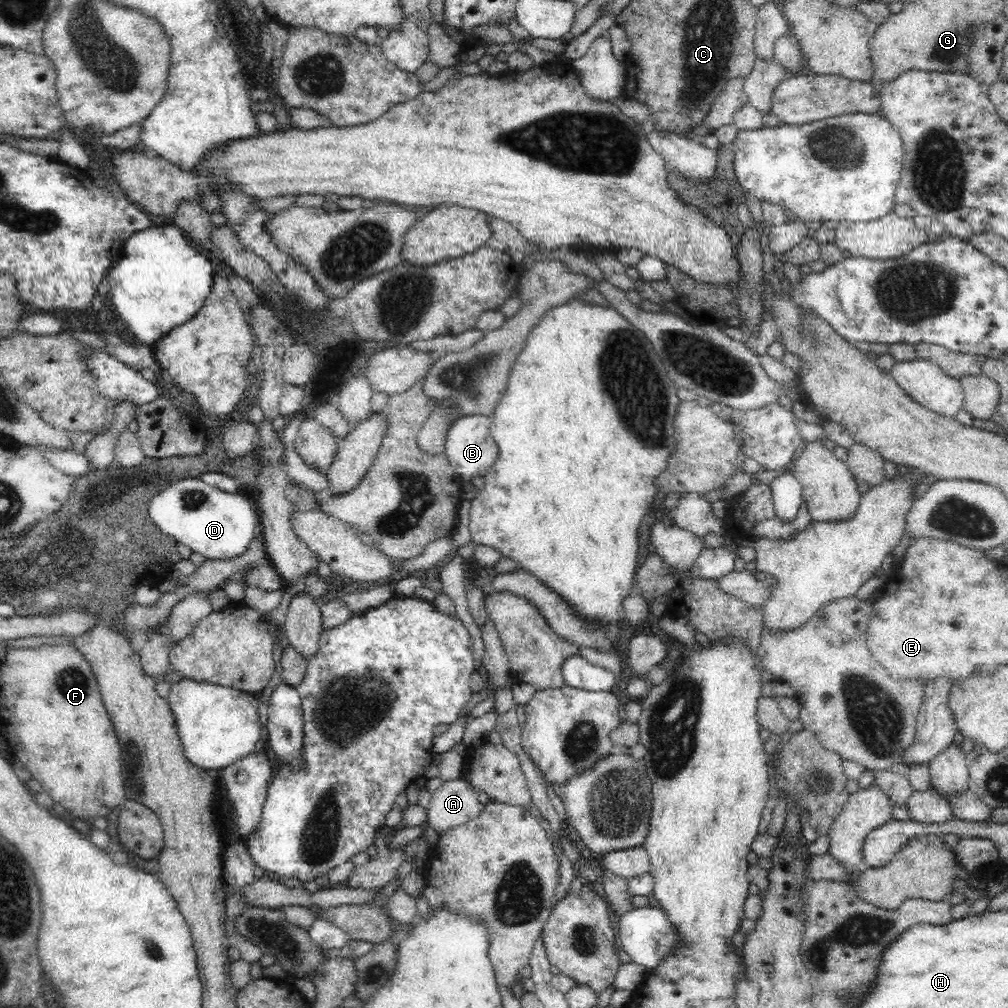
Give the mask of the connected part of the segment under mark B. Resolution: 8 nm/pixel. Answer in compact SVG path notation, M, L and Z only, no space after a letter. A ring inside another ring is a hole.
M482 415L462 416L456 419L450 427L445 442L445 454L461 482L470 481L474 476L484 477L490 466L496 461L498 445L496 445L496 441L491 435L492 421L492 418Z

